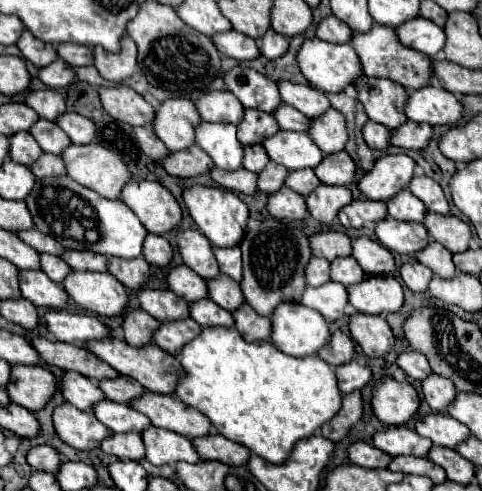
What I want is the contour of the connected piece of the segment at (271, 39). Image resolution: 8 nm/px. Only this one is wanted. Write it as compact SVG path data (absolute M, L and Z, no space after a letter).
M268 29L260 39L258 39L258 49L266 59L278 59L278 55L286 53L288 41L284 35L278 35L274 29Z

